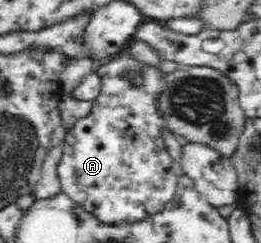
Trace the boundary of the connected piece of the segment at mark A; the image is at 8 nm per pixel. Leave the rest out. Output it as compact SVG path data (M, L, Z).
M129 42L112 56L112 60L96 68L101 80L98 96L93 98L91 111L74 121L62 140L63 156L57 166L60 190L93 214L99 222L115 224L138 222L160 212L174 196L179 176L174 172L173 158L169 155L162 132L167 130L164 111L158 107L158 98L168 86L166 73L157 66L140 62L130 51Z

